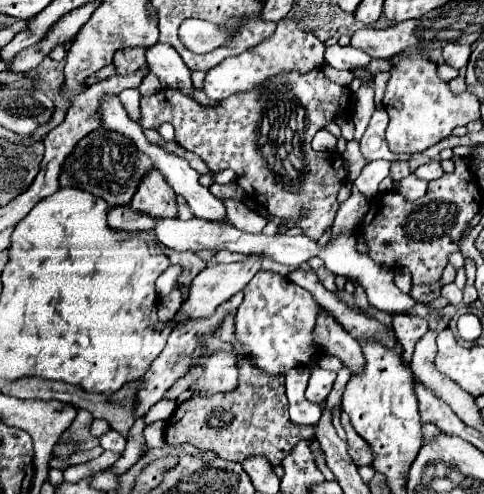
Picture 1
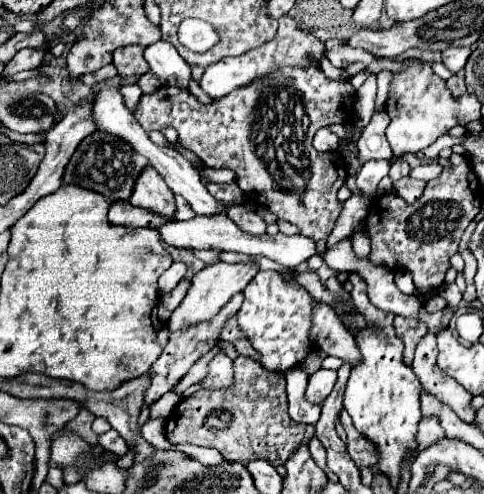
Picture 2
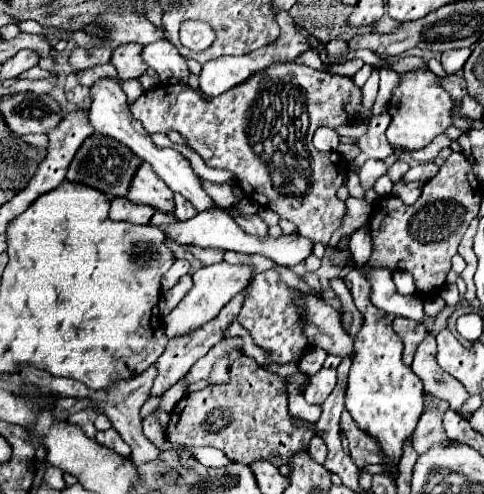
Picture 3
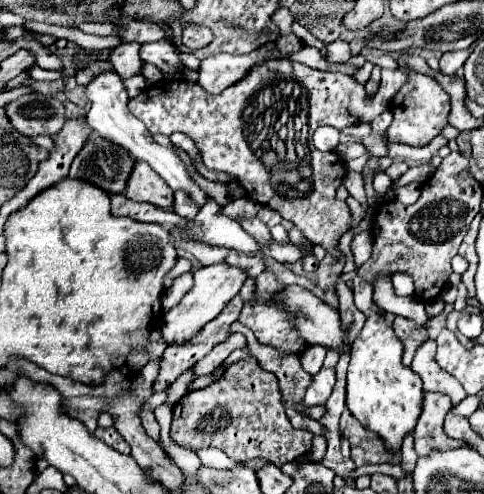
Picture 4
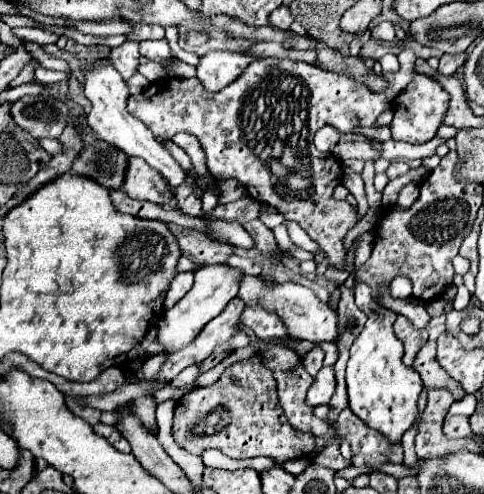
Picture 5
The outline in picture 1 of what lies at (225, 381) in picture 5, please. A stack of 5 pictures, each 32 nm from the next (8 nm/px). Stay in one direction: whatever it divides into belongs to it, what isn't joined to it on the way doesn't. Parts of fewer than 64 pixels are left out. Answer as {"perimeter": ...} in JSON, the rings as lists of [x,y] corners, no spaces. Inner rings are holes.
{"perimeter":[[[248,360],[240,362],[240,388],[230,394],[216,394],[216,396],[192,396],[188,402],[184,402],[180,408],[174,410],[174,414],[166,422],[166,434],[168,444],[192,444],[202,450],[212,450],[224,460],[242,460],[244,456],[264,456],[272,466],[278,466],[284,456],[292,450],[292,444],[296,440],[312,440],[314,428],[312,426],[298,426],[292,424],[288,418],[288,400],[284,392],[284,376],[260,376],[256,368]]]}

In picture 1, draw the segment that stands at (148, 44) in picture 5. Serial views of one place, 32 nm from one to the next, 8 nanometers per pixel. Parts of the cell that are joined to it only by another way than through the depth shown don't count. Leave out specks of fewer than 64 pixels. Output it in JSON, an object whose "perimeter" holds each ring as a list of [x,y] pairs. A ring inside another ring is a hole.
{"perimeter":[[[154,44],[146,50],[146,60],[150,66],[150,72],[158,76],[162,88],[176,88],[184,96],[194,98],[192,94],[192,80],[188,68],[184,68],[184,62],[180,60],[178,52],[168,44]]]}

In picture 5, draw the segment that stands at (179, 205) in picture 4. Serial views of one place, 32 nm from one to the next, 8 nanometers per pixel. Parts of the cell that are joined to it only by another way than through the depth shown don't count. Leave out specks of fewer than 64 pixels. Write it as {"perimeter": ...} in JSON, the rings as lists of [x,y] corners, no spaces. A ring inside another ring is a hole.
{"perimeter":[[[176,188],[176,194],[174,198],[178,200],[178,208],[182,214],[186,216],[198,216],[200,214],[200,208],[202,208],[202,202],[196,200],[196,194],[188,188]]]}

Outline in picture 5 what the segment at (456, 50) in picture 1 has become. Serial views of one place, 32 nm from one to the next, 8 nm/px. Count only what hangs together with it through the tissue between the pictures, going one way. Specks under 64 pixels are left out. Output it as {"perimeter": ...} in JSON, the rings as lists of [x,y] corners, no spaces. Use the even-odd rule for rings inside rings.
{"perimeter":[[[444,54],[440,58],[438,72],[446,74],[446,76],[452,76],[454,72],[458,72],[458,68],[464,64],[464,60],[466,60],[466,54]]]}

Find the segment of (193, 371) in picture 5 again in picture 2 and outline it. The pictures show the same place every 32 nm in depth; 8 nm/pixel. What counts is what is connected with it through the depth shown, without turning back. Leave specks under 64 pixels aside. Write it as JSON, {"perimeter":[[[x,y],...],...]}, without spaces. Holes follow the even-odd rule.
{"perimeter":[[[176,392],[164,394],[154,406],[150,406],[150,418],[168,418],[178,402],[180,402],[180,394]]]}

